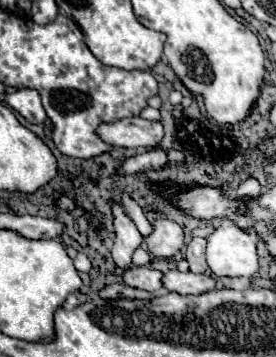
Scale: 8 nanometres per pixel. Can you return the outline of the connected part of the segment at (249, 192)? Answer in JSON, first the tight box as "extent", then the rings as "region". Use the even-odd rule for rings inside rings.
{"extent":[238,176,260,198],"region":[[[248,176],[238,186],[238,196],[240,198],[256,198],[258,192],[260,192],[260,182],[254,176]]]}

